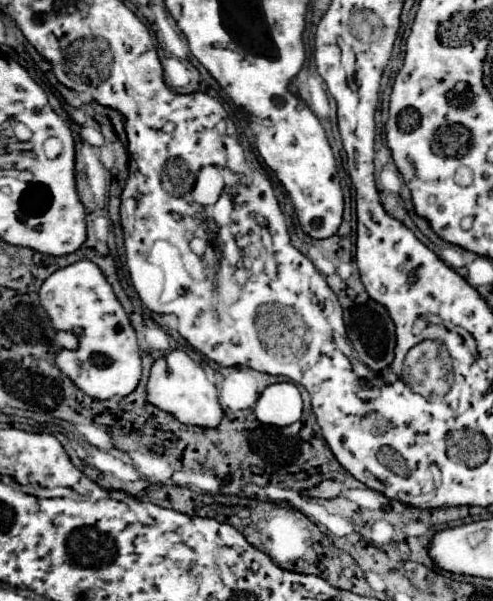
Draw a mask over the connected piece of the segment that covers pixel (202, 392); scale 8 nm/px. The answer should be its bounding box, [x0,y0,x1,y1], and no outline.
[147,350,225,428]

